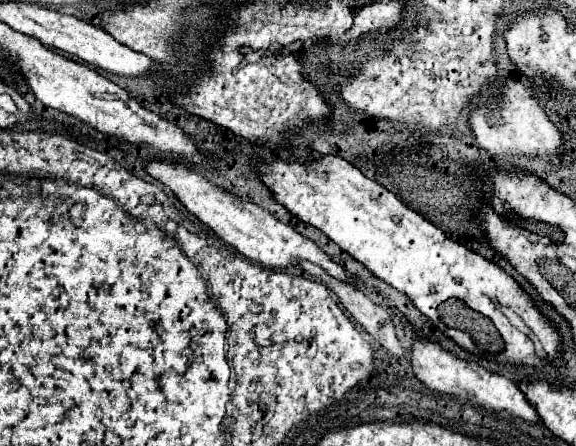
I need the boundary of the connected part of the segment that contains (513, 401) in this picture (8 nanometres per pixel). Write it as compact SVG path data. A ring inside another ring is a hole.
M414 342L412 352L410 352L410 364L412 364L414 376L432 390L438 390L442 394L452 394L462 400L470 400L482 408L490 408L490 410L498 410L498 412L506 410L508 414L520 416L526 422L540 422L536 410L526 402L524 394L518 390L518 386L512 380L508 380L500 374L492 374L492 372L484 370L482 366L478 366L476 362L460 360L454 354L446 352L440 344Z

